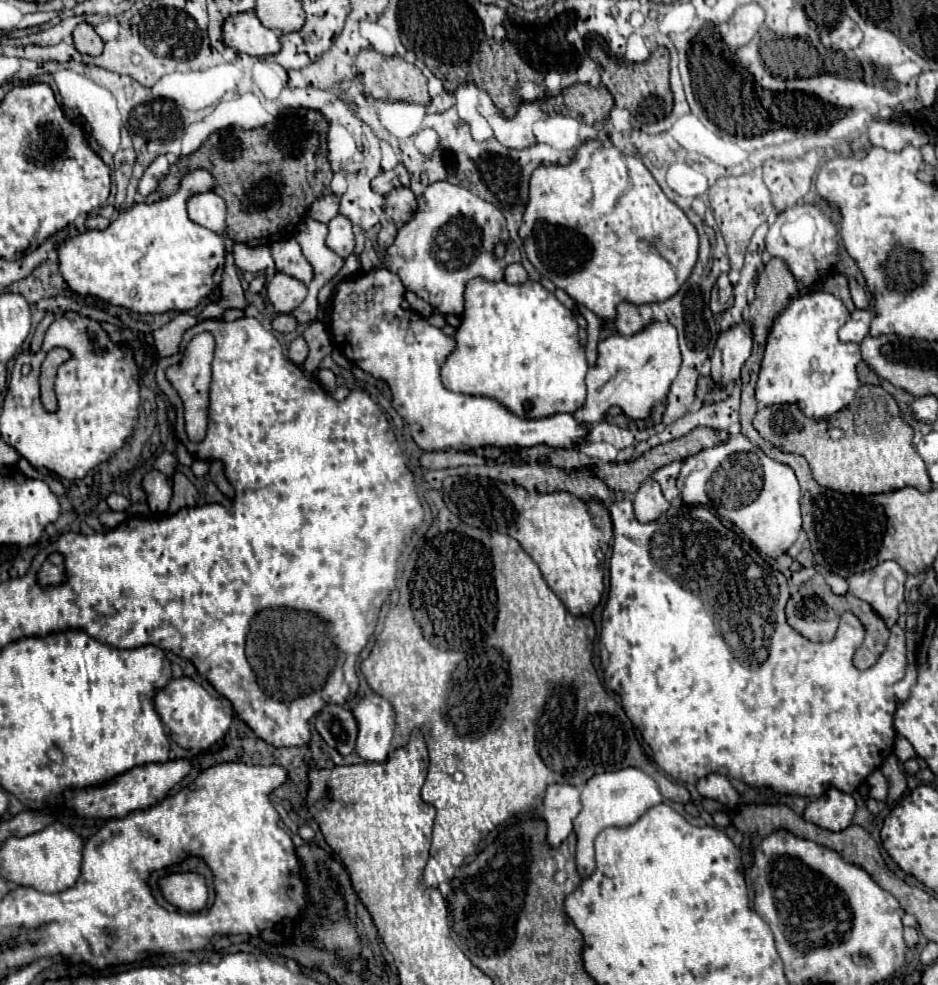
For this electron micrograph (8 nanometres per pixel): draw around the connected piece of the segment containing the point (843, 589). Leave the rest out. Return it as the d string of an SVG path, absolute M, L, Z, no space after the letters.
M829 575L829 577L827 577L827 583L829 583L829 587L831 587L837 595L845 595L845 593L849 591L849 583L847 583L843 577L839 577L839 575Z

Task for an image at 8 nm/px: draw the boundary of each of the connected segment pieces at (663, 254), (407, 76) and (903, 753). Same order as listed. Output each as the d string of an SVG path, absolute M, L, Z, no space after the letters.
M589 139L587 143L583 143L575 157L567 163L567 165L541 165L533 171L531 179L529 179L529 201L525 205L525 213L523 213L523 221L521 221L521 229L519 229L519 237L525 245L525 253L527 259L533 263L533 267L547 279L551 279L559 289L563 289L571 299L575 299L577 303L585 305L587 309L591 309L597 317L601 319L613 319L615 317L615 307L621 301L629 301L635 305L641 303L661 303L669 297L673 297L679 287L685 283L685 279L689 277L695 261L697 261L697 247L699 247L699 237L695 227L691 225L691 221L687 219L687 215L675 205L671 203L665 193L661 191L661 187L657 185L657 181L653 179L653 175L647 171L647 167L643 165L643 161L635 155L625 155L615 147L607 147L597 141L597 139Z
M365 49L357 55L355 61L357 67L357 79L363 85L363 91L371 95L373 99L381 101L409 101L409 103L419 103L427 105L429 103L429 93L427 93L427 77L421 73L419 67L409 65L403 57L399 55L383 55L377 53L375 49Z
M897 735L897 741L895 741L895 755L897 755L901 761L907 761L907 759L915 757L915 749L913 749L913 745L911 745L905 737Z

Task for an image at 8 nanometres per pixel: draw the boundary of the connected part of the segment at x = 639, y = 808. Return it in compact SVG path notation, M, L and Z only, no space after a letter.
M625 767L619 771L607 771L593 775L581 789L581 813L575 817L573 827L577 833L577 871L585 879L595 869L595 853L593 853L593 841L595 837L611 827L611 825L633 825L647 809L665 803L663 795L659 793L659 787L653 777L643 773L637 767Z

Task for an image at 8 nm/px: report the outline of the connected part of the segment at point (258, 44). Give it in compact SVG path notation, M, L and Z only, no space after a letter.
M253 11L229 15L223 23L223 41L235 51L255 57L273 55L279 51L277 33L263 27Z

